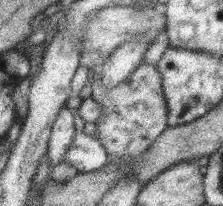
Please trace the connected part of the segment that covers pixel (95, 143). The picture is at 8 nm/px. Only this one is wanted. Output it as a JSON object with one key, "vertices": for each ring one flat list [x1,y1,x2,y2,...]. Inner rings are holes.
{"vertices":[[80,131,63,161,71,162,82,173,91,173,102,170,109,163,109,154,98,137]]}

